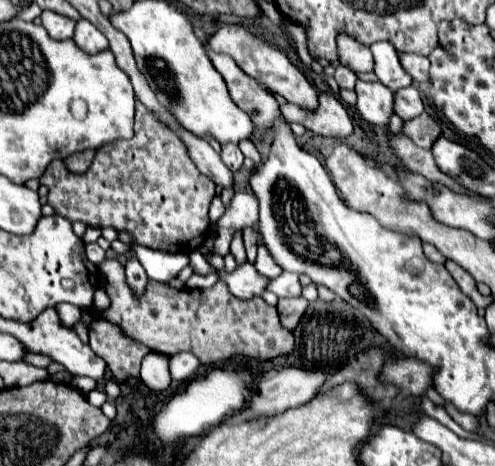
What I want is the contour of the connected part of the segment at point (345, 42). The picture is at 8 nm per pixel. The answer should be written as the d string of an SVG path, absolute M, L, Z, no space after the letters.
M340 31L338 39L338 61L346 67L350 67L352 71L372 71L372 53L366 45L358 43L356 39L352 39L348 33Z

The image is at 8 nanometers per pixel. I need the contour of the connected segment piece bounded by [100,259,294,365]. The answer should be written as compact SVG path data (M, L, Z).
M106 259L100 269L106 275L106 281L108 281L106 293L110 297L110 307L100 313L100 319L118 325L130 339L150 347L154 353L162 353L162 355L172 357L180 351L190 351L200 359L200 363L214 365L224 359L230 359L234 355L244 355L250 359L268 361L268 359L274 359L282 353L292 353L292 349L294 349L294 337L288 329L280 327L276 307L264 303L260 297L254 297L248 301L236 299L234 295L230 295L228 287L224 287L224 283L220 283L220 281L210 289L174 289L168 283L160 283L160 281L152 281L152 279L148 279L144 295L136 297L134 291L128 287L124 267L118 261Z

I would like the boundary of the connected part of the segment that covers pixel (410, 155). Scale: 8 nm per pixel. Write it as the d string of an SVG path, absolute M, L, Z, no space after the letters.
M392 135L390 139L390 145L394 147L396 155L402 159L402 163L414 171L414 173L420 173L424 175L428 181L434 181L434 183L440 183L444 187L448 187L450 191L456 191L458 195L476 195L472 191L468 191L466 187L458 185L454 179L448 179L448 175L440 173L436 163L432 161L432 153L428 149L420 149L416 147L410 139L404 139L404 135Z

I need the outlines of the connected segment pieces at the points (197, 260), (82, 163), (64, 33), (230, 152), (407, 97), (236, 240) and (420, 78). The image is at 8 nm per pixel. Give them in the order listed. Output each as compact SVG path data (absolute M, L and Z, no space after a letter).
M194 251L194 253L190 253L190 265L194 267L194 273L200 273L200 275L206 275L206 273L216 273L216 269L210 269L210 265L206 263L206 259L198 253L198 251Z
M80 151L80 155L70 155L68 159L64 159L66 167L74 173L84 173L88 169L88 165L92 163L96 151Z
M42 11L42 25L44 25L44 29L48 31L48 35L52 37L52 39L72 39L72 35L74 35L74 25L76 23L72 23L70 19L64 19L62 15L54 15L54 13L50 13L50 11Z
M224 143L224 145L222 145L222 151L220 151L220 157L222 157L222 161L228 165L230 171L238 171L238 169L242 167L242 161L244 161L242 151L240 151L238 145L234 145L234 143Z
M404 87L394 93L394 113L400 119L404 119L404 121L414 119L422 111L424 111L424 105L420 99L420 93L414 87Z
M234 233L232 237L232 243L230 243L230 253L236 257L238 263L244 263L246 259L246 253L244 253L244 243L242 243L242 233Z
M398 53L398 59L402 63L402 67L408 71L408 75L412 77L412 85L422 89L430 83L428 79L428 59L416 53Z

